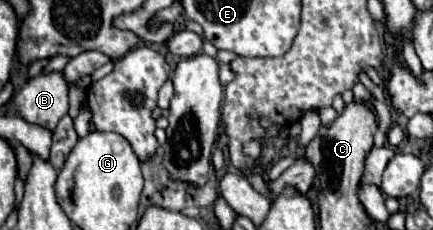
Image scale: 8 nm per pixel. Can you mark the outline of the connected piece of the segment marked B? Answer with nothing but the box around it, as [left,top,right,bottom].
[16,72,68,130]

